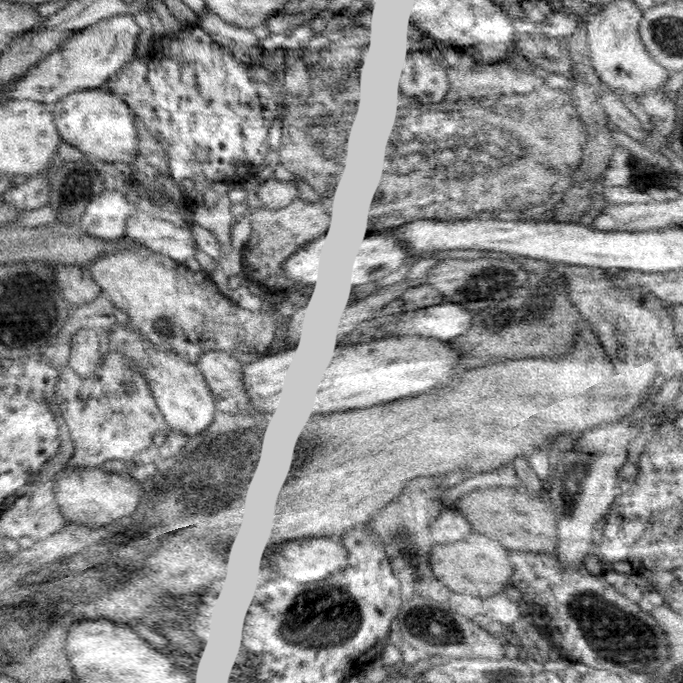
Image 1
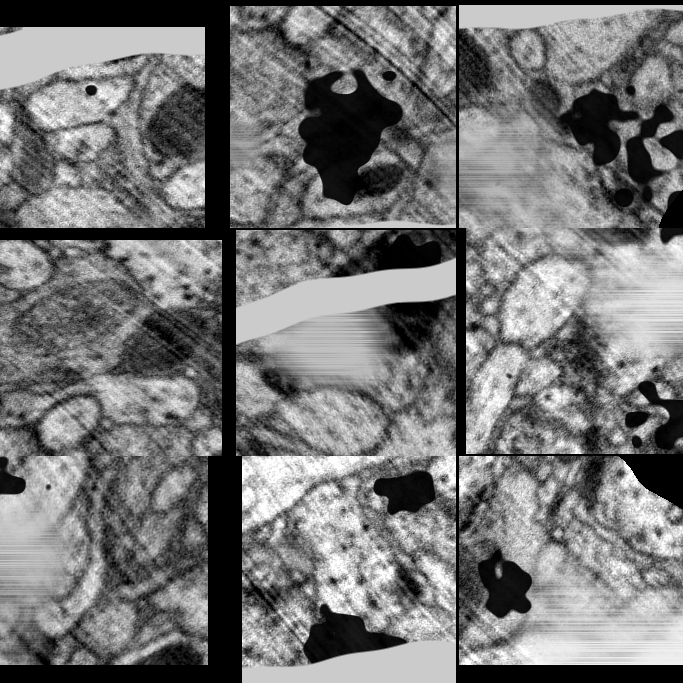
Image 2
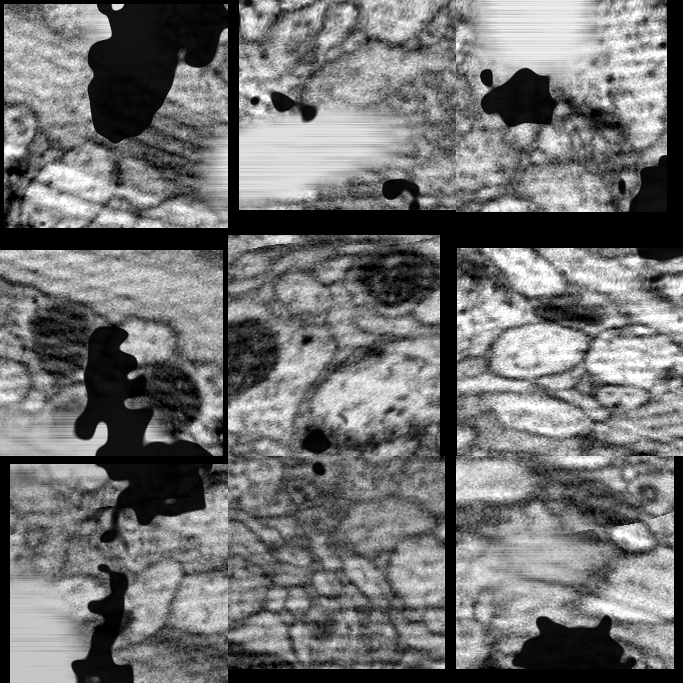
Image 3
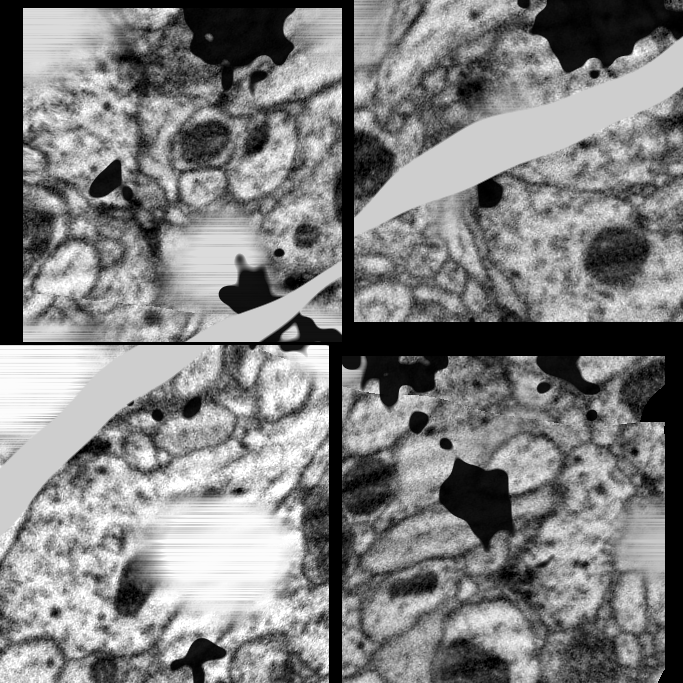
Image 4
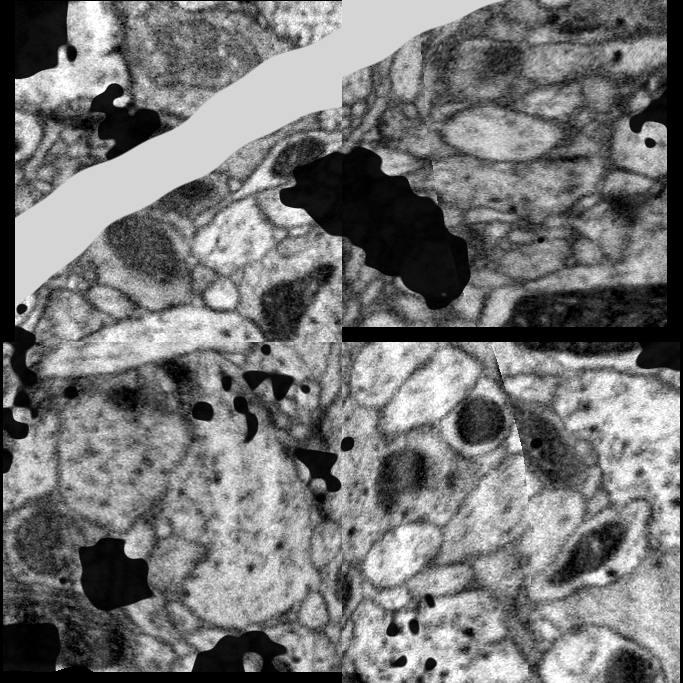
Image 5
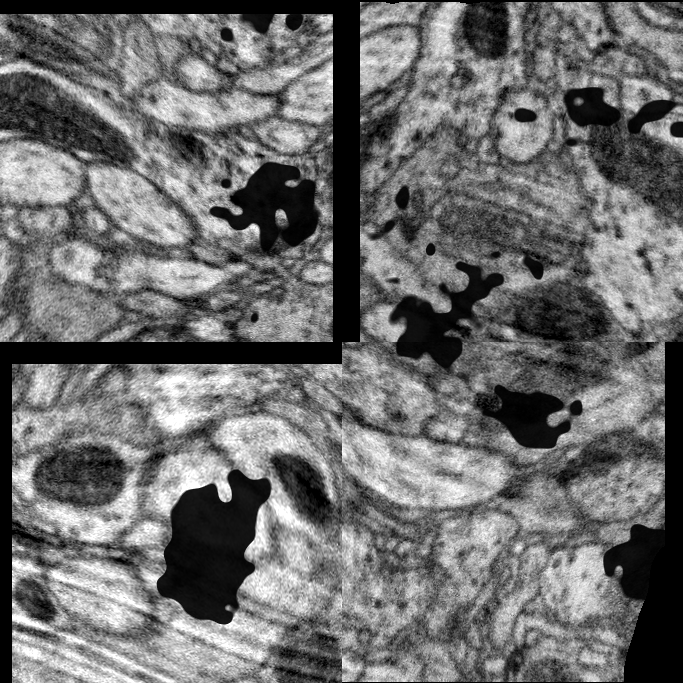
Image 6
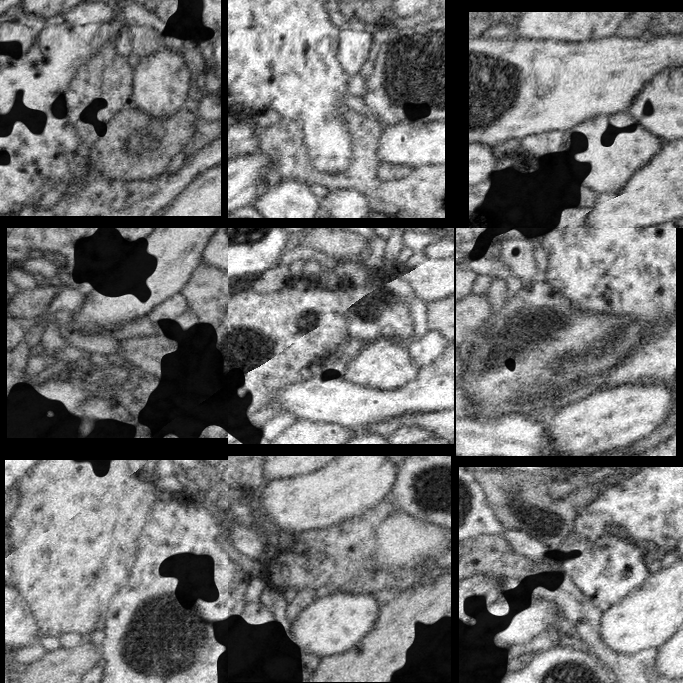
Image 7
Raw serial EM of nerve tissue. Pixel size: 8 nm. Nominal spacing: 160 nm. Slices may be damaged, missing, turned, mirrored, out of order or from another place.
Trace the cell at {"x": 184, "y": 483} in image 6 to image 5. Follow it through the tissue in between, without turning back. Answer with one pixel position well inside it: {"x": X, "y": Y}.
{"x": 441, "y": 384}

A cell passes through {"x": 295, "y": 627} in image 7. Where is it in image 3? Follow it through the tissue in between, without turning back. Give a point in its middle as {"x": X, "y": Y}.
{"x": 138, "y": 342}

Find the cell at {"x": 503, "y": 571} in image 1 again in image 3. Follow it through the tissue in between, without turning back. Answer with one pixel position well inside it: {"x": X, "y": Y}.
{"x": 426, "y": 573}

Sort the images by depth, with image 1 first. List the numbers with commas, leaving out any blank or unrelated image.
1, 3, 6, 2, 5, 4, 7

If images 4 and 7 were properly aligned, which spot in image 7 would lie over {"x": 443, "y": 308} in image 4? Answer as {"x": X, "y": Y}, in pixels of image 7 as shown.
{"x": 285, "y": 504}

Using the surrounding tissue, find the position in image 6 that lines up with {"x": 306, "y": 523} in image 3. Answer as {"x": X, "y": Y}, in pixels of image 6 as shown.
{"x": 449, "y": 633}

